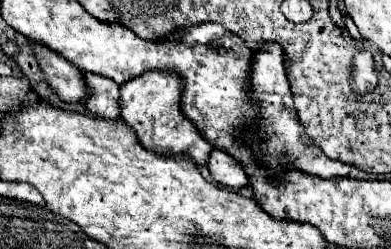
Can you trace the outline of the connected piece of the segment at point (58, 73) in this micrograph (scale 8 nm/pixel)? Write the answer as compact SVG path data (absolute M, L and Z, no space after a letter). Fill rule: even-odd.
M60 57L60 61L52 61L50 69L44 71L46 81L58 93L58 97L66 103L80 103L86 99L86 85L80 77L80 71Z

